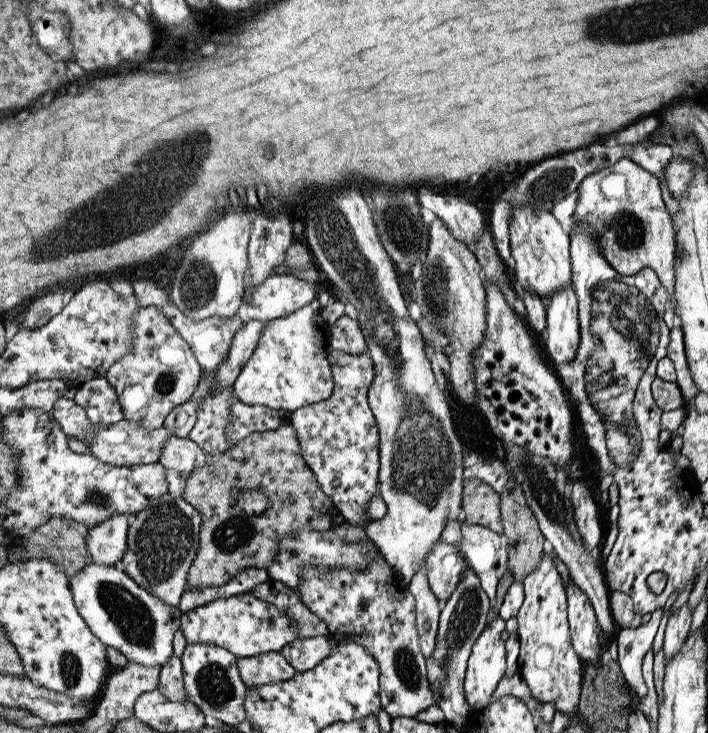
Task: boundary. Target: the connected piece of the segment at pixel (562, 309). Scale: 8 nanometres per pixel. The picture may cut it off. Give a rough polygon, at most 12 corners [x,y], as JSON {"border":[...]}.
{"border":[[573,278],[545,306],[543,352],[555,366],[575,358],[579,308]]}

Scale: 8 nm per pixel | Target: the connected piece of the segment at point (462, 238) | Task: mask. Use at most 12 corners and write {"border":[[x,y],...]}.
{"border":[[419,188],[455,240],[471,246],[483,230],[483,214],[461,196]]}

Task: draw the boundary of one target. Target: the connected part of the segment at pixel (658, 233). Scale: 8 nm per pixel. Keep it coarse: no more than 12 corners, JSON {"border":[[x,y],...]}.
{"border":[[623,158],[585,178],[573,218],[621,276],[675,296],[679,228],[659,180]]}

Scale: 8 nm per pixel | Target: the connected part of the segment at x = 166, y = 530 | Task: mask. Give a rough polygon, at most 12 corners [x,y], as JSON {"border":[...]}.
{"border":[[167,492],[131,516],[119,566],[179,606],[201,512]]}

